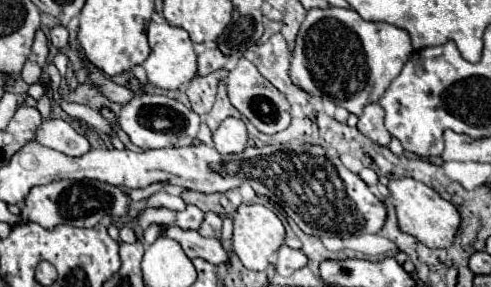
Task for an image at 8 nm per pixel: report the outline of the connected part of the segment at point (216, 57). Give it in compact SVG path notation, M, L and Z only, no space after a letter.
M207 48L203 54L199 54L197 58L197 76L207 76L215 70L221 70L227 62L227 56L221 54L219 48Z

